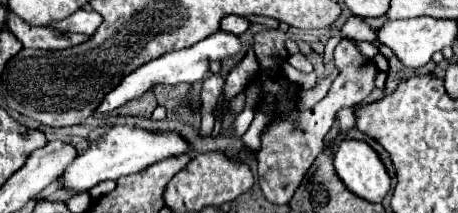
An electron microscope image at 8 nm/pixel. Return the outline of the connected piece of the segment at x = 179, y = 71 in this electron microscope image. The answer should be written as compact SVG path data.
M215 32L213 36L201 40L199 44L191 46L191 48L185 48L185 50L177 50L177 52L169 52L157 60L151 60L143 66L139 66L137 70L133 70L131 74L127 74L119 86L115 86L105 98L103 102L97 106L97 114L109 114L113 112L115 108L127 104L129 100L133 98L139 98L141 94L145 94L147 90L151 90L155 84L179 84L179 82L187 82L187 84L193 84L197 80L203 80L203 76L209 72L209 62L211 60L223 60L227 56L235 56L239 52L239 36L235 34L229 34L229 32Z

